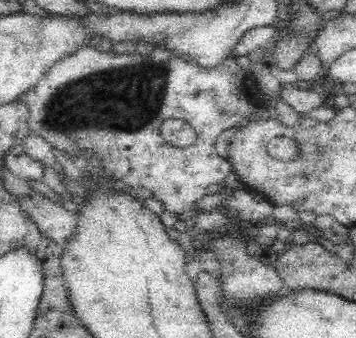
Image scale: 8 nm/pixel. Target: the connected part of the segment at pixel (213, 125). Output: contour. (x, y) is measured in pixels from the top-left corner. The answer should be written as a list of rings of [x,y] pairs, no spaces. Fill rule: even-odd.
[[[91,45],[80,47],[80,49],[74,51],[72,55],[68,55],[68,57],[64,57],[62,61],[54,63],[54,66],[50,67],[50,69],[44,73],[44,77],[27,92],[28,99],[26,103],[29,108],[30,131],[42,136],[52,147],[65,151],[70,158],[73,158],[74,155],[78,155],[78,153],[89,153],[89,155],[97,157],[97,159],[101,161],[101,175],[123,181],[128,187],[148,189],[148,191],[152,192],[151,197],[161,200],[166,211],[180,214],[184,217],[192,210],[194,203],[200,201],[200,199],[206,195],[206,189],[208,189],[210,185],[217,183],[224,186],[226,177],[228,177],[228,174],[231,172],[231,163],[226,158],[220,157],[214,148],[214,142],[222,131],[242,123],[244,124],[246,117],[253,112],[257,112],[260,115],[265,114],[265,116],[274,119],[277,119],[276,117],[278,116],[278,119],[283,121],[286,127],[296,127],[301,121],[298,112],[294,111],[288,104],[282,102],[282,98],[280,98],[281,83],[271,74],[264,60],[261,62],[253,62],[247,70],[242,70],[242,68],[239,68],[236,64],[235,58],[236,56],[231,54],[230,57],[226,57],[220,65],[216,65],[216,67],[212,67],[212,69],[206,69],[205,67],[200,67],[195,61],[186,61],[183,57],[176,57],[163,45],[156,45],[150,55],[141,55],[137,51],[135,54],[114,54],[113,51],[100,52]],[[174,118],[183,119],[194,128],[197,135],[194,143],[183,148],[178,148],[175,145],[170,145],[163,139],[159,132],[160,124],[162,121],[166,121],[166,119]]]

